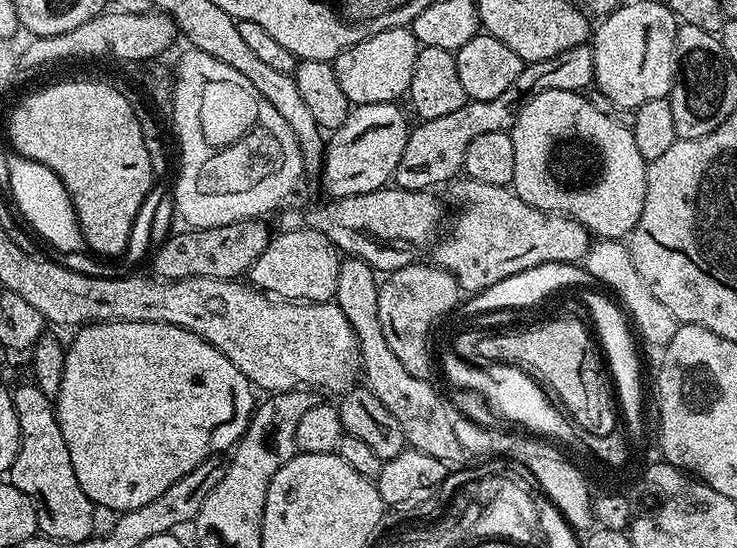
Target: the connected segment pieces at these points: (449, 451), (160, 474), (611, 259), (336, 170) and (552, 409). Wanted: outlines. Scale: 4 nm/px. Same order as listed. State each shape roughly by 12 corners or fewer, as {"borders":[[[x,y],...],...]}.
{"borders":[[[341,259],[334,302],[366,386],[409,447],[454,466],[511,459],[520,432],[470,422],[387,345],[375,269]],[[83,325],[54,407],[78,486],[138,510],[244,437],[198,334]],[[589,243],[582,267],[635,331],[668,345],[678,322],[634,266],[627,243]],[[396,102],[357,104],[327,137],[329,197],[395,177],[410,131]],[[453,350],[442,370],[499,417],[577,443],[575,423],[527,372],[486,370]]]}

